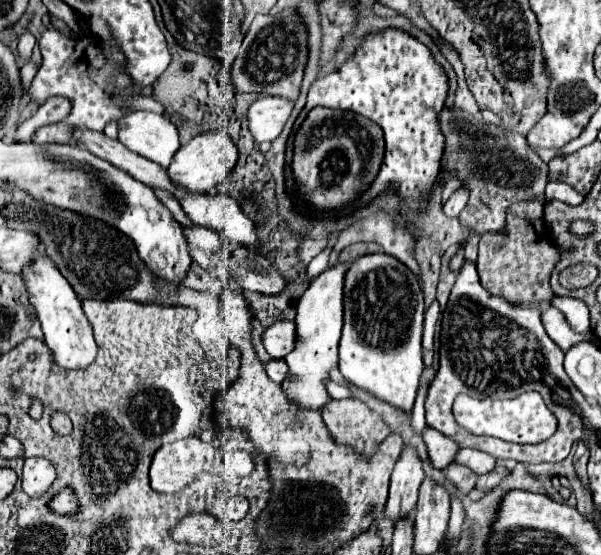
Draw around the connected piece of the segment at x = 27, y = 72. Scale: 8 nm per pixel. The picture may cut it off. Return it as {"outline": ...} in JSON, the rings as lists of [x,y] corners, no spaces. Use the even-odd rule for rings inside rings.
{"outline":[[[27,62],[27,64],[21,68],[21,86],[23,86],[23,90],[29,90],[35,72],[37,72],[37,68],[35,68],[33,62]]]}

